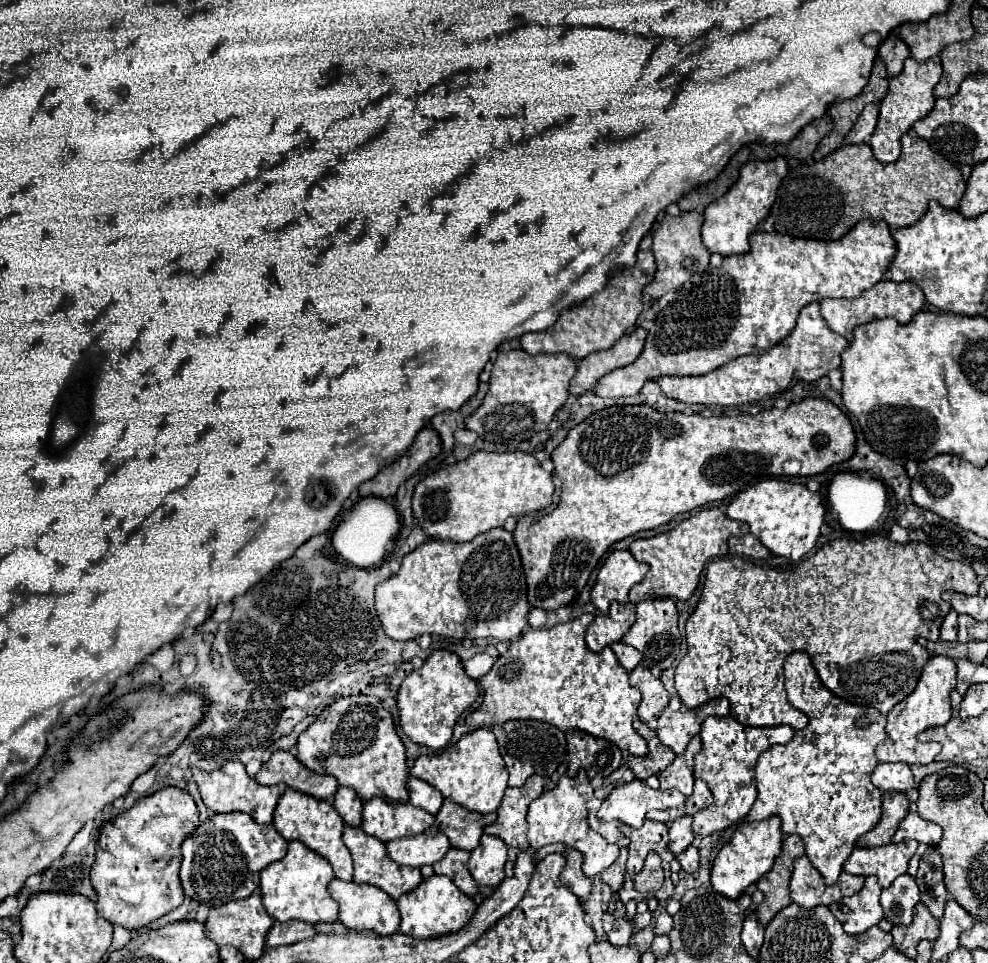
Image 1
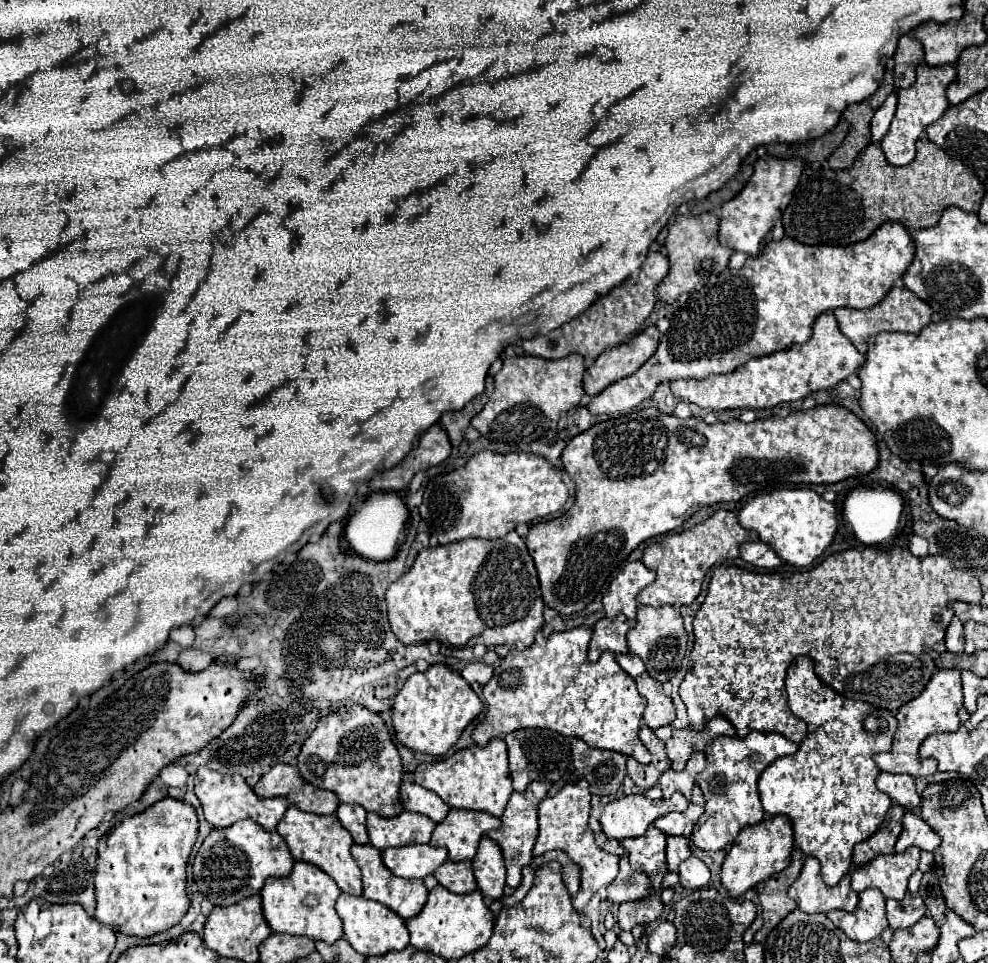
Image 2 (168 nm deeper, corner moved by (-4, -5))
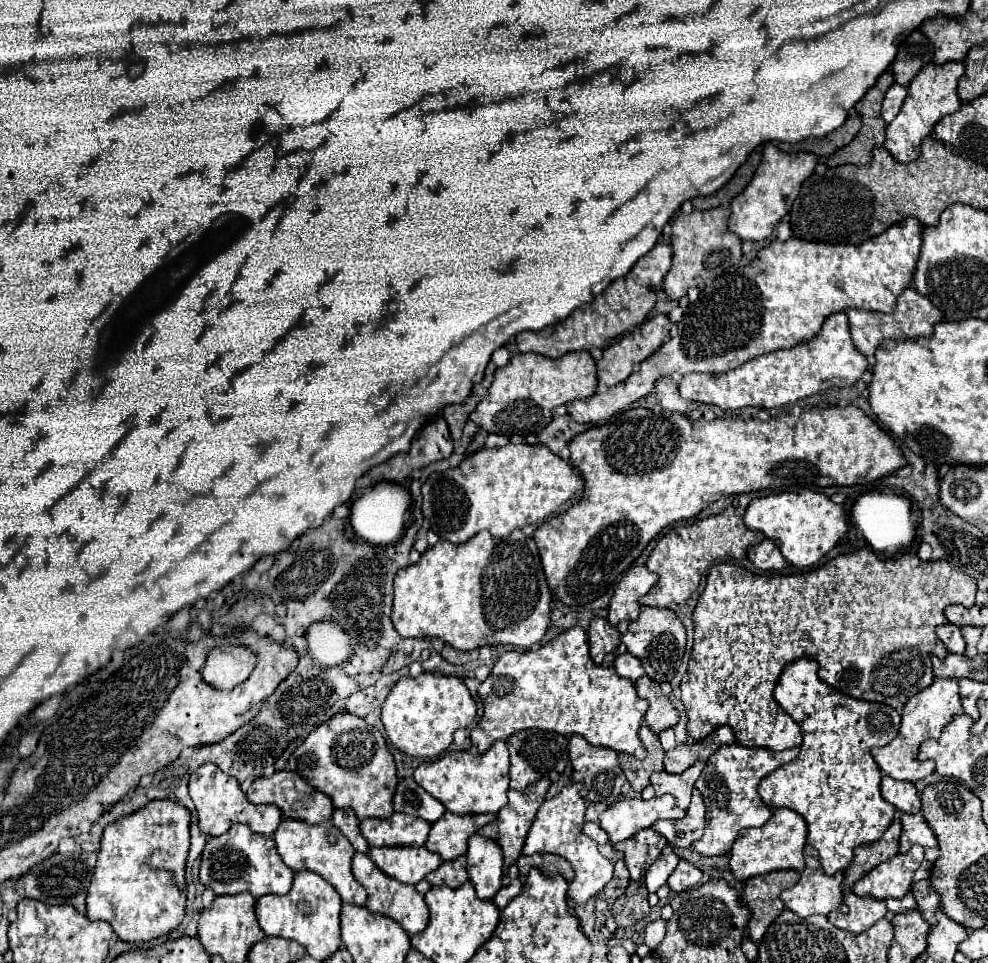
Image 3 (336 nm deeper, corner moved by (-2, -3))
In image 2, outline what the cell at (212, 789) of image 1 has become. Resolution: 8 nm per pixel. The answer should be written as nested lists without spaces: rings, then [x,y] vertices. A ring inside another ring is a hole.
[[[199,767],[199,771],[195,773],[195,795],[199,797],[199,801],[203,805],[205,819],[213,827],[227,827],[239,819],[251,819],[251,821],[259,823],[261,827],[265,827],[267,831],[275,831],[279,819],[283,817],[283,813],[289,807],[287,797],[271,797],[271,799],[257,797],[241,775],[221,775],[221,773],[213,773],[211,769],[205,769],[205,767]]]

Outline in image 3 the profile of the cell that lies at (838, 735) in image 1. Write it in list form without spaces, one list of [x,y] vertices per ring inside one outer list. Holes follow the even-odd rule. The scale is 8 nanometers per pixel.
[[[801,657],[789,663],[783,673],[779,675],[779,681],[775,685],[773,697],[779,703],[779,707],[801,727],[803,743],[801,753],[795,761],[775,769],[771,775],[767,775],[759,783],[759,795],[763,803],[767,803],[771,809],[775,807],[787,807],[797,811],[805,817],[809,835],[807,843],[813,845],[819,851],[819,861],[827,875],[835,875],[837,871],[843,871],[853,861],[853,849],[863,843],[873,843],[881,839],[881,835],[887,831],[887,827],[895,819],[895,807],[887,803],[881,797],[879,783],[881,783],[881,769],[871,757],[871,747],[875,745],[887,745],[891,743],[899,733],[901,715],[883,703],[869,703],[861,699],[847,697],[821,681],[817,677],[817,663],[811,657]]]

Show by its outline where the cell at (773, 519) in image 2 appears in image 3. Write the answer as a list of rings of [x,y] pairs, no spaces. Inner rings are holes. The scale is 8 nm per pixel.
[[[815,491],[779,493],[753,499],[743,519],[749,529],[761,531],[765,537],[777,543],[779,551],[795,567],[809,567],[817,563],[847,533],[847,517],[843,505],[837,505],[823,493]]]

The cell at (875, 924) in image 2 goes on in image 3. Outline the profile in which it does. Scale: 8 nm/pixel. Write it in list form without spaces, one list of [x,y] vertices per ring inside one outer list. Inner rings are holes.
[[[851,891],[843,893],[843,903],[849,907],[849,911],[847,913],[831,911],[827,915],[827,919],[835,927],[851,931],[851,933],[863,933],[863,931],[867,931],[871,925],[875,925],[887,913],[885,901],[863,899],[863,897],[857,897],[855,893],[851,893]]]

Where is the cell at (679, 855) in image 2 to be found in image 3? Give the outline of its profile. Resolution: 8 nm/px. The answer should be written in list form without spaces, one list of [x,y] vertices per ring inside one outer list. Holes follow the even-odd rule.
[[[665,847],[663,855],[659,855],[659,859],[647,871],[647,889],[649,889],[649,893],[655,893],[661,885],[667,883],[673,867],[677,863],[679,863],[679,857],[673,853],[671,847]]]

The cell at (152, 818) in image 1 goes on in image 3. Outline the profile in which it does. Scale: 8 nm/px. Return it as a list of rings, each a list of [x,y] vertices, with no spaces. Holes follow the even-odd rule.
[[[165,799],[165,801],[149,801],[143,809],[135,811],[131,815],[125,815],[125,817],[117,819],[115,823],[109,823],[103,831],[103,839],[101,839],[101,847],[99,847],[99,855],[97,855],[97,865],[95,865],[95,871],[91,877],[91,887],[89,887],[89,895],[87,895],[87,917],[111,923],[115,935],[127,943],[151,941],[159,935],[165,935],[165,933],[177,929],[179,923],[183,921],[183,911],[185,911],[185,877],[183,875],[185,875],[185,861],[187,861],[187,853],[189,853],[189,819],[191,819],[191,815],[189,815],[187,807]]]

